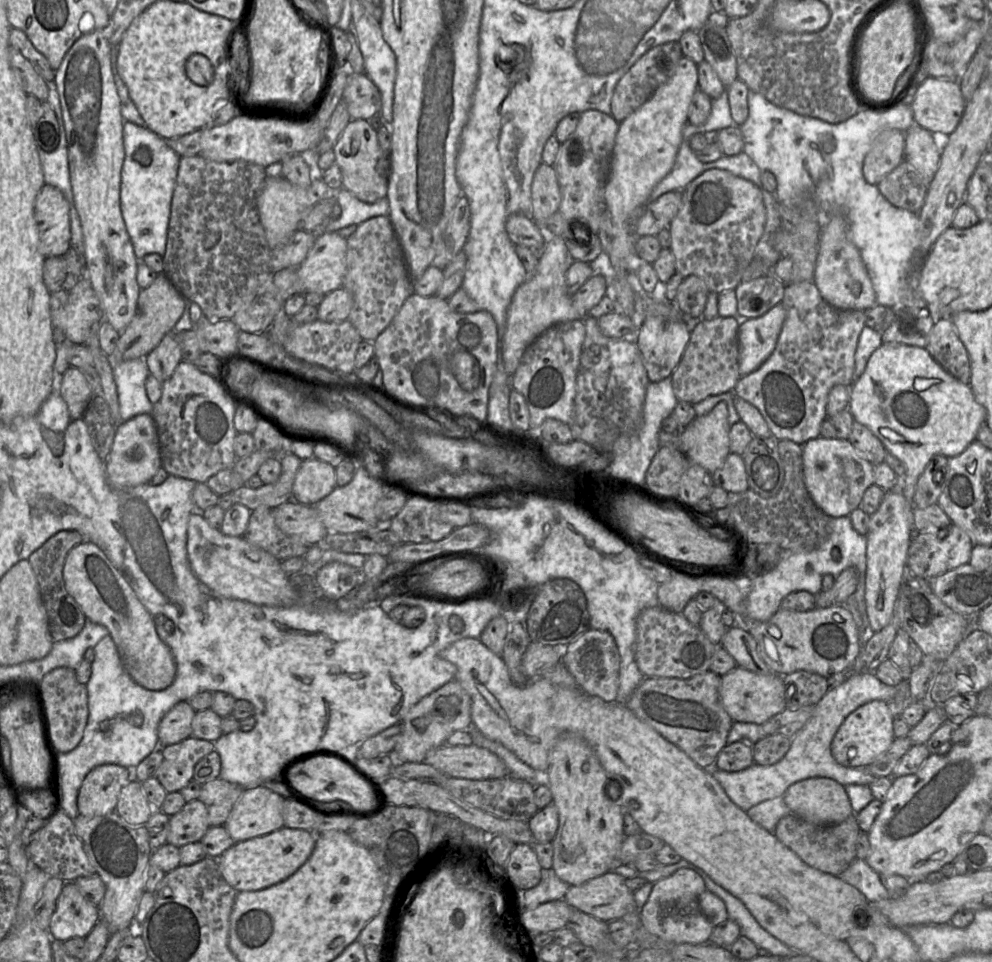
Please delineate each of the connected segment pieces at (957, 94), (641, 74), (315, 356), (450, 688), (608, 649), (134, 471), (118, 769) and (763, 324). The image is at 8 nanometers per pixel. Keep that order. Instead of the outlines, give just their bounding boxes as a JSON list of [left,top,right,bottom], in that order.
[[911,78,966,135],[611,42,683,122],[267,314,363,374],[388,679,472,765],[562,629,620,702],[105,414,162,487],[77,764,132,817],[739,304,786,376]]

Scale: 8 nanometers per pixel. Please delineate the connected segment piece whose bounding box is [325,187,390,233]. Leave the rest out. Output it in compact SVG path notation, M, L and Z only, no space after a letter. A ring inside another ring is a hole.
M340 187L337 203L342 209L341 216L326 226L326 233L338 231L349 225L359 225L373 217L389 216L390 212L389 200L386 196L376 202L365 203L343 187Z

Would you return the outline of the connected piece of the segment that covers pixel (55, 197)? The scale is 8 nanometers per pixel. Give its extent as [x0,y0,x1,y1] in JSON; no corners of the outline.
[34,184,71,257]

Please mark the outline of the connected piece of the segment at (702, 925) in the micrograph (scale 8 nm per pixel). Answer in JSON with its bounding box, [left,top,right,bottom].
[640,868,713,944]

